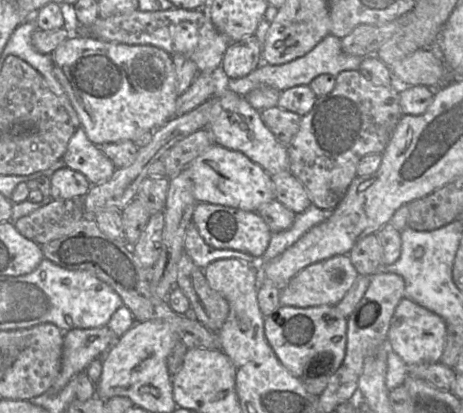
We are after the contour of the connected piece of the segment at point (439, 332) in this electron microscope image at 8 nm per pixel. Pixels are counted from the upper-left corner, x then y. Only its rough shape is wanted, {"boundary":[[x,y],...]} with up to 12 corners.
{"boundary":[[403,298],[388,348],[407,366],[439,363],[447,323]]}

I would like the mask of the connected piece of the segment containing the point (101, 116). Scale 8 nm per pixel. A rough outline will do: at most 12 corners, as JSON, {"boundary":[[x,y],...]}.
{"boundary":[[68,37],[51,53],[94,145],[175,116],[172,56]]}

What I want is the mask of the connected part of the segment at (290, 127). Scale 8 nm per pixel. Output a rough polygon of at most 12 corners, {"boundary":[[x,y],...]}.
{"boundary":[[278,106],[261,111],[276,139],[288,145],[301,116]]}

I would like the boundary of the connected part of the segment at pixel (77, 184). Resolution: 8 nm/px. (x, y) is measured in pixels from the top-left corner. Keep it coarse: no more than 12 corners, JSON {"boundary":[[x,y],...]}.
{"boundary":[[68,167],[50,182],[53,200],[84,197],[92,186]]}

